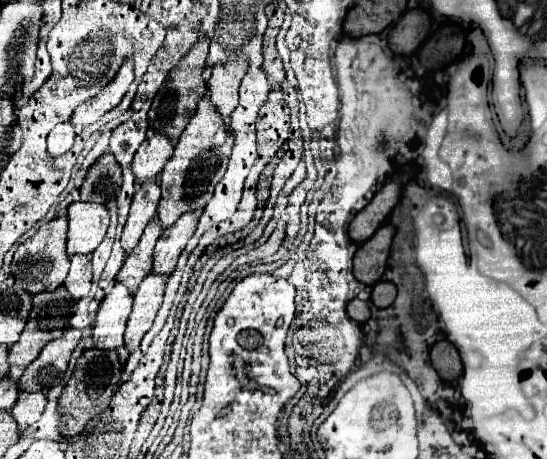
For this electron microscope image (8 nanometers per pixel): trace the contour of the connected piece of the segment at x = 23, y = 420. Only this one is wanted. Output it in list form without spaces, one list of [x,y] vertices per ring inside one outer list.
[[[20,393],[18,401],[10,409],[10,415],[18,423],[18,429],[26,429],[28,425],[36,423],[46,407],[46,395],[44,393]]]

